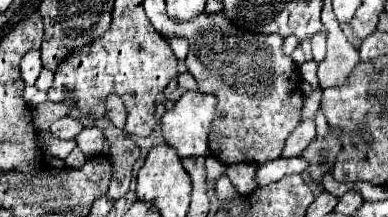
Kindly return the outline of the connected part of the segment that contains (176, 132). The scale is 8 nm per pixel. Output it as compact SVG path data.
M186 91L170 109L164 111L160 119L162 135L168 145L172 145L180 157L196 157L196 155L208 155L208 133L210 123L214 119L214 105L216 99L212 95L204 95L200 91Z

